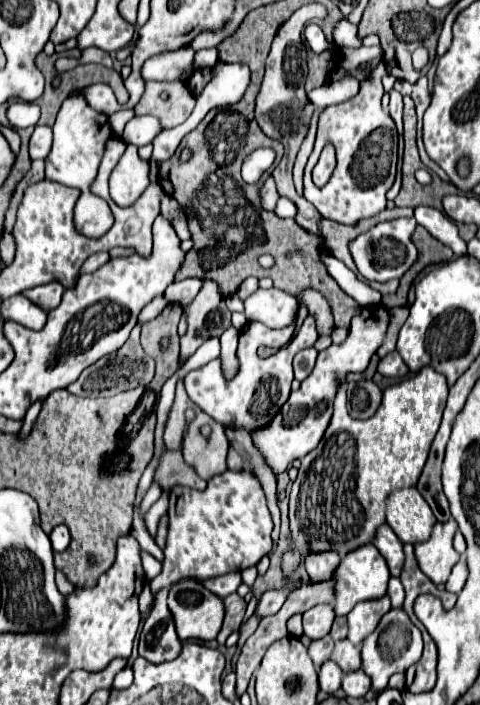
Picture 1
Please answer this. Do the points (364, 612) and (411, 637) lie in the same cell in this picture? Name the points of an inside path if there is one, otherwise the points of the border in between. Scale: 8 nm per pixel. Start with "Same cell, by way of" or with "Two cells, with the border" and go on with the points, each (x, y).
Two cells, with the border (361, 647), (363, 641), (373, 631), (375, 631), (376, 626), (380, 623), (380, 620), (392, 608)

